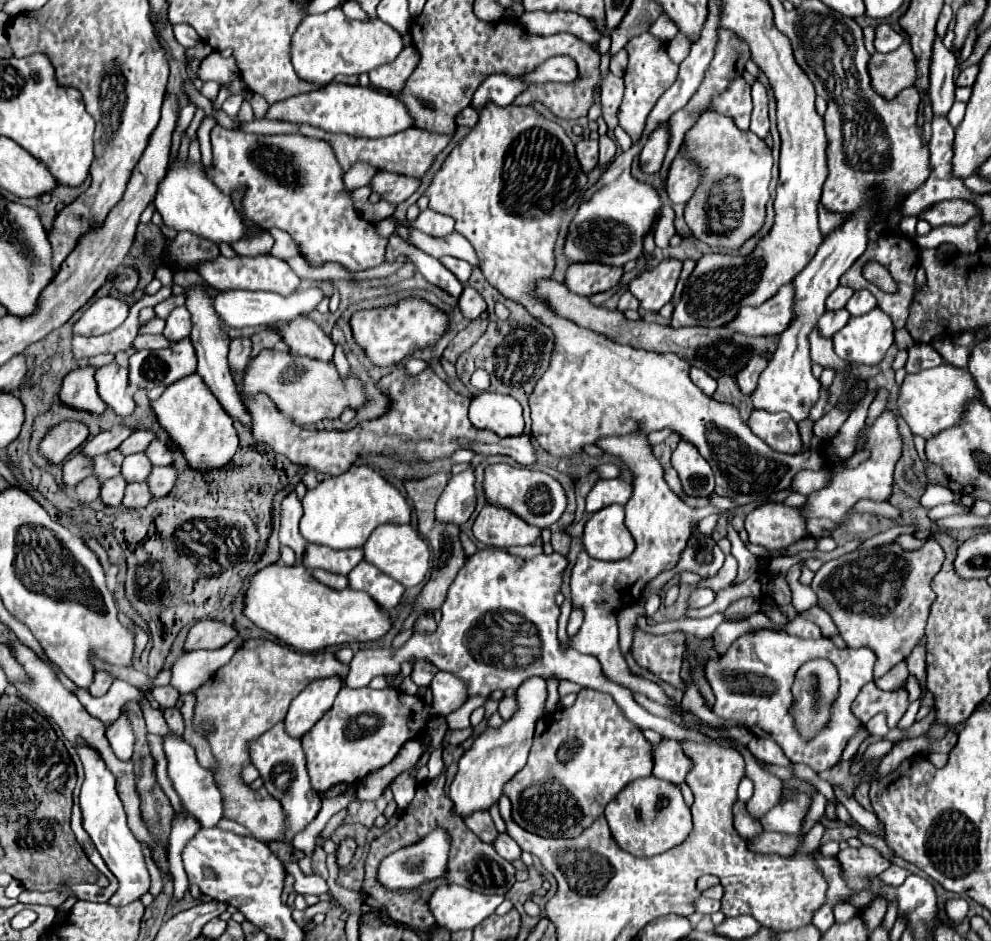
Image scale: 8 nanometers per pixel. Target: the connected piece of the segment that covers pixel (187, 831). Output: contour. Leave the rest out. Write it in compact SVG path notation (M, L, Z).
M179 816L171 824L171 840L169 840L169 870L175 878L175 898L181 898L183 892L187 890L187 874L183 870L181 862L181 850L183 846L201 830L201 822L193 816Z

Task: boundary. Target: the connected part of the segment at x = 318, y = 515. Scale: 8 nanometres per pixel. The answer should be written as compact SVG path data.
M351 466L345 474L331 476L319 482L317 488L307 490L303 498L303 518L299 524L299 532L311 544L323 544L335 550L345 550L363 546L369 534L381 524L409 524L409 520L411 520L411 506L395 486L391 486L383 476L379 476L375 470L367 466Z

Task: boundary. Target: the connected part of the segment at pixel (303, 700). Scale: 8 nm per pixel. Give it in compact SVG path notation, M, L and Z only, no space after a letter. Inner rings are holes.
M325 678L311 682L289 706L289 712L283 720L285 732L289 736L301 738L311 726L333 706L337 692L341 690L341 680Z

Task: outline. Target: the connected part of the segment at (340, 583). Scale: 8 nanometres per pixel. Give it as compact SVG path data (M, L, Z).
M313 570L311 572L319 582L323 582L325 586L333 588L333 590L345 590L349 584L347 584L347 576L339 576L339 574L331 574L331 572L325 572L325 570Z

